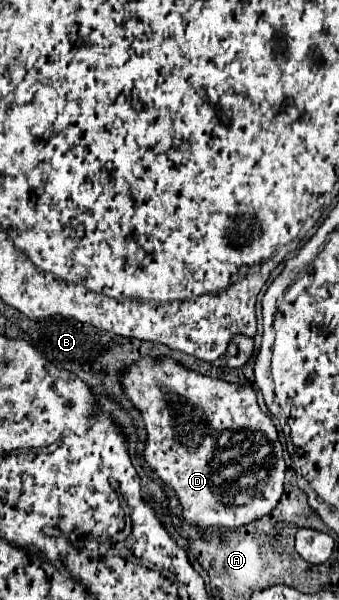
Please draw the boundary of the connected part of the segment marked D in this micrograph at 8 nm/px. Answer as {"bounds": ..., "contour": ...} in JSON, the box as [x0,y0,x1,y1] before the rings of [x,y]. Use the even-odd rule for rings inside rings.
{"bounds":[123,358,283,528],"contour":[[[143,358],[139,360],[135,366],[131,366],[129,370],[123,372],[123,390],[127,392],[127,396],[131,398],[131,402],[135,402],[135,406],[139,408],[143,420],[145,420],[145,428],[147,428],[147,444],[145,444],[145,462],[159,474],[159,478],[171,486],[177,496],[179,496],[179,502],[183,506],[183,518],[187,522],[193,522],[193,524],[199,524],[199,526],[227,526],[227,528],[237,528],[237,526],[243,526],[247,522],[253,522],[265,514],[269,514],[281,494],[283,494],[283,448],[281,448],[281,442],[279,442],[279,436],[277,436],[277,428],[273,424],[273,420],[261,412],[259,404],[257,404],[257,394],[251,386],[241,386],[241,384],[229,384],[225,380],[217,380],[217,378],[209,378],[209,376],[203,376],[199,372],[191,372],[187,368],[183,368],[181,364],[177,364],[175,360],[161,360],[161,364],[157,364],[155,360],[149,360],[149,358]]]}

